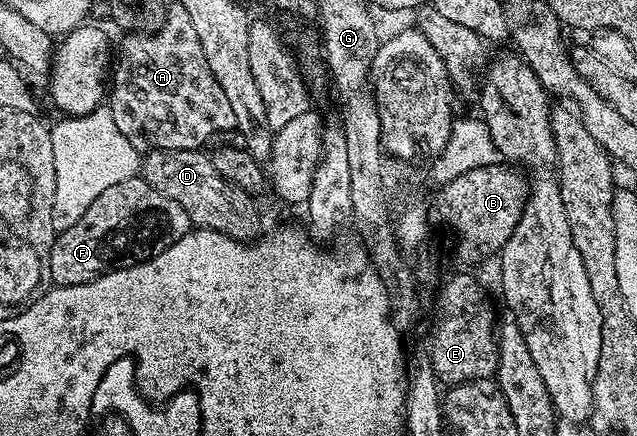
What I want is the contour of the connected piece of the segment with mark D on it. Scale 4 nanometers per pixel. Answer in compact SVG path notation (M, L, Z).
M203 150L148 151L141 160L142 183L153 186L155 192L165 194L165 198L173 198L181 210L190 218L192 225L209 230L217 230L234 240L251 242L260 235L259 212L255 209L256 201L245 190L233 186L221 174L213 170L210 155Z

